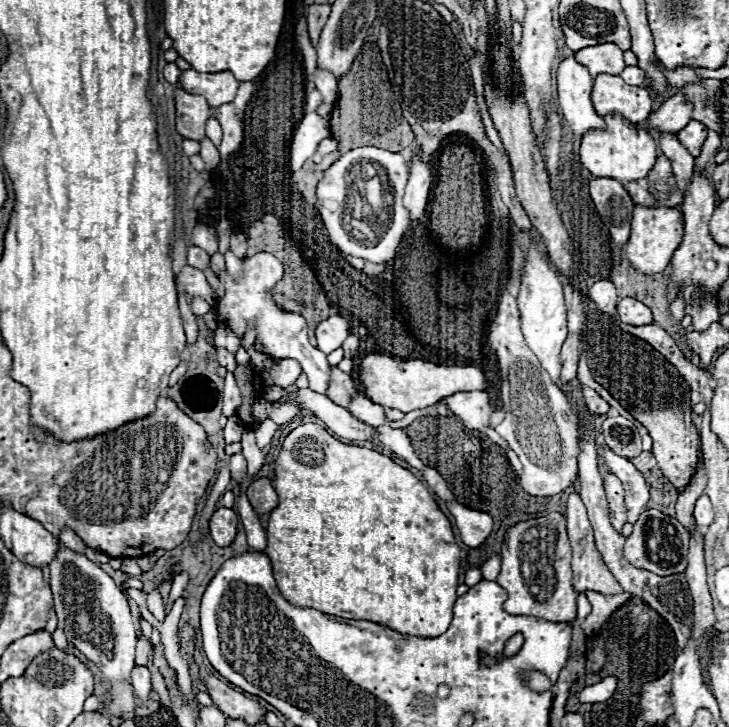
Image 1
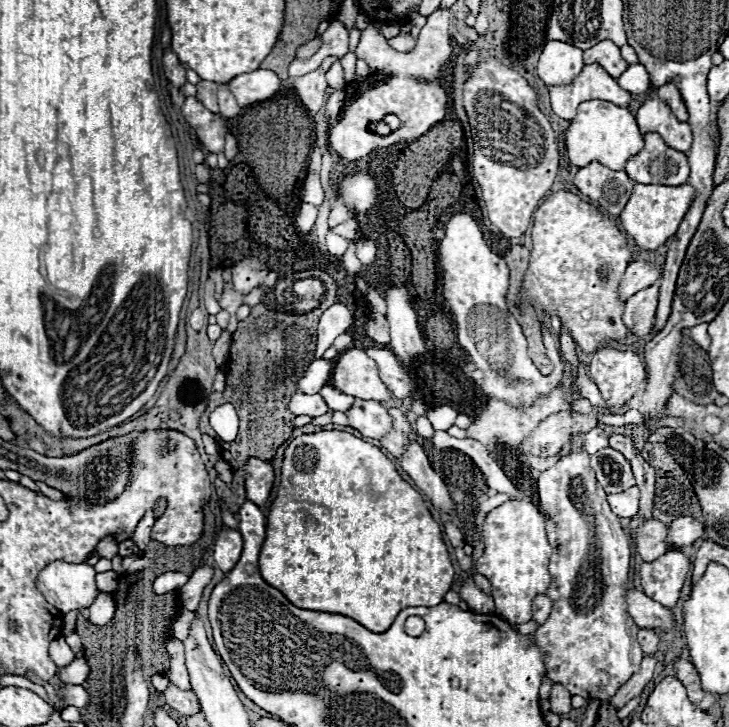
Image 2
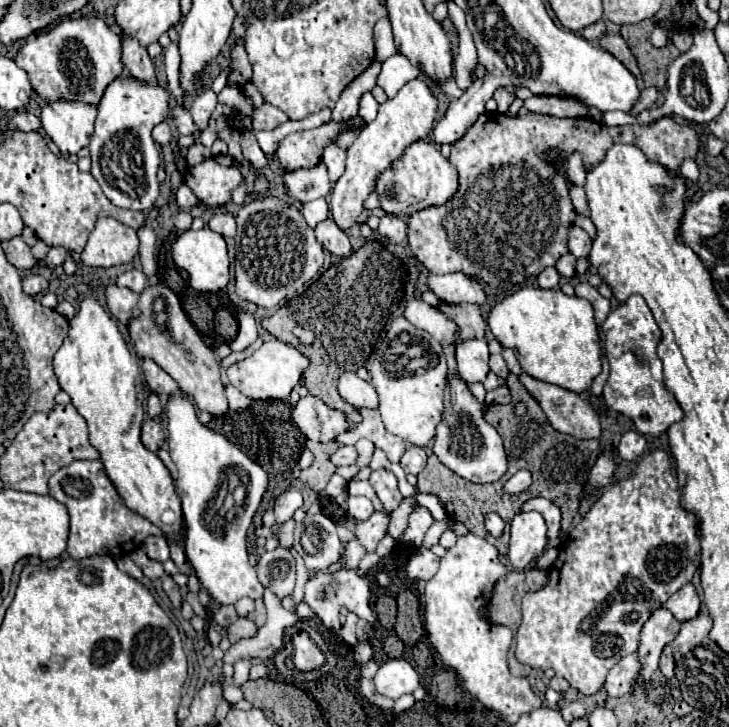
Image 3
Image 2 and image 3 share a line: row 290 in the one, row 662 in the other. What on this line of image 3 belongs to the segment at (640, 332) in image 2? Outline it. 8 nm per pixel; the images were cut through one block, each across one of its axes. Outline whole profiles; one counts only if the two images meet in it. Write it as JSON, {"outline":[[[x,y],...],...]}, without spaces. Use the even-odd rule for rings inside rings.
{"outline":[[[658,608],[656,612],[652,612],[648,624],[644,624],[640,634],[640,646],[638,646],[640,670],[638,676],[634,678],[632,688],[640,686],[652,676],[652,672],[658,668],[662,648],[670,644],[678,636],[678,632],[680,632],[680,622],[668,610]]]}

